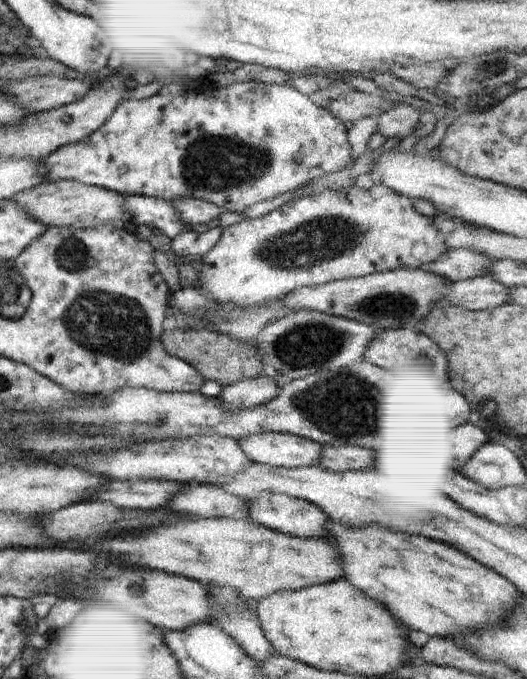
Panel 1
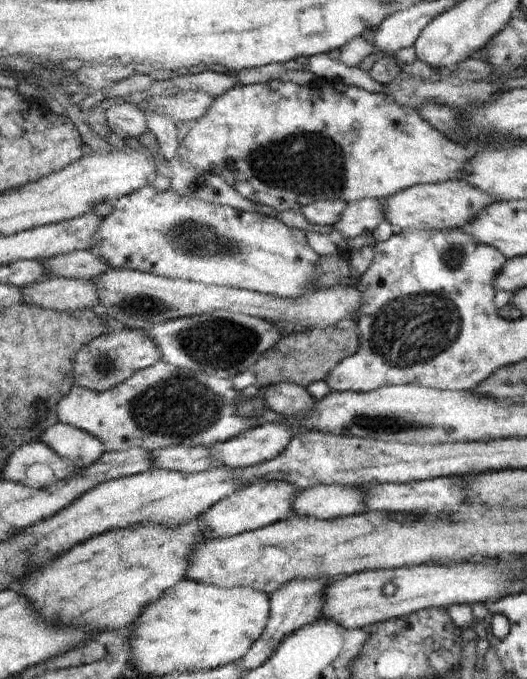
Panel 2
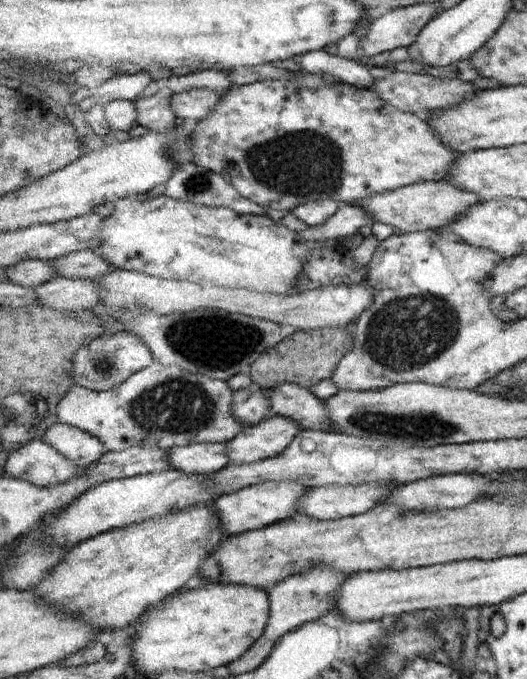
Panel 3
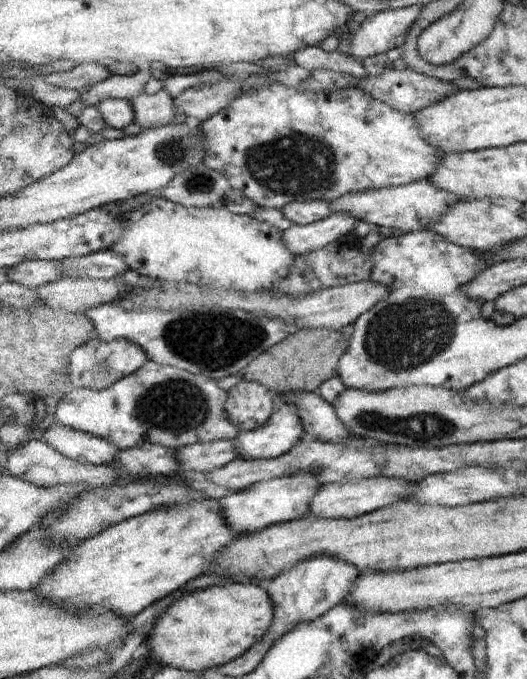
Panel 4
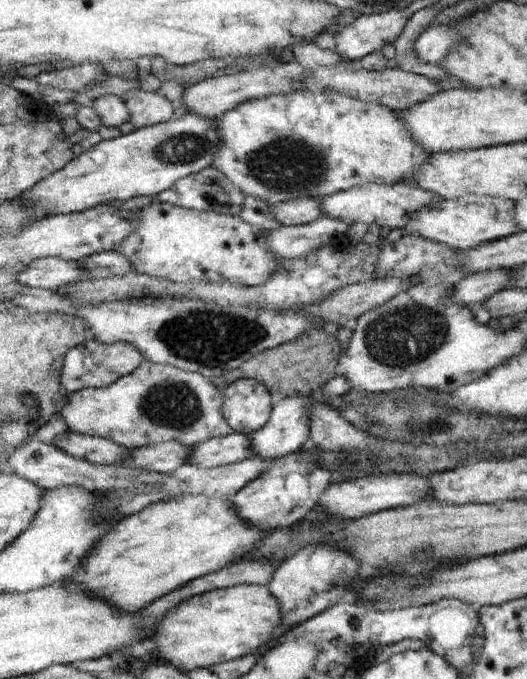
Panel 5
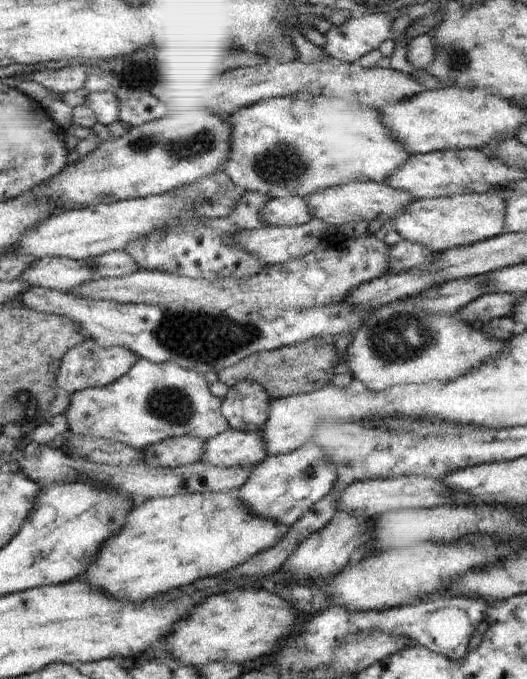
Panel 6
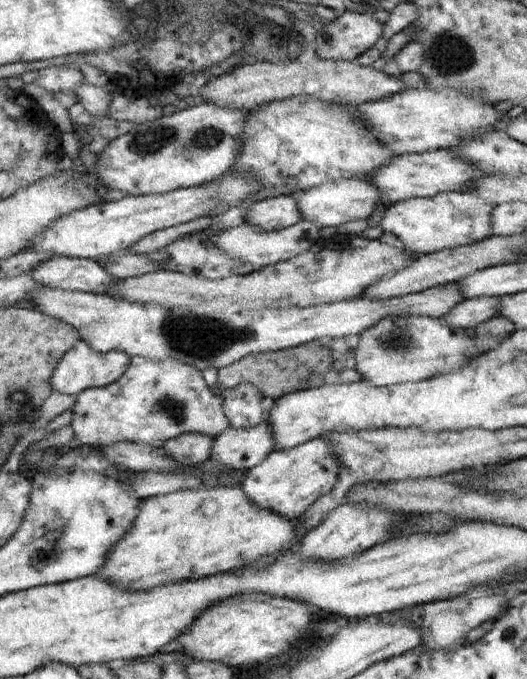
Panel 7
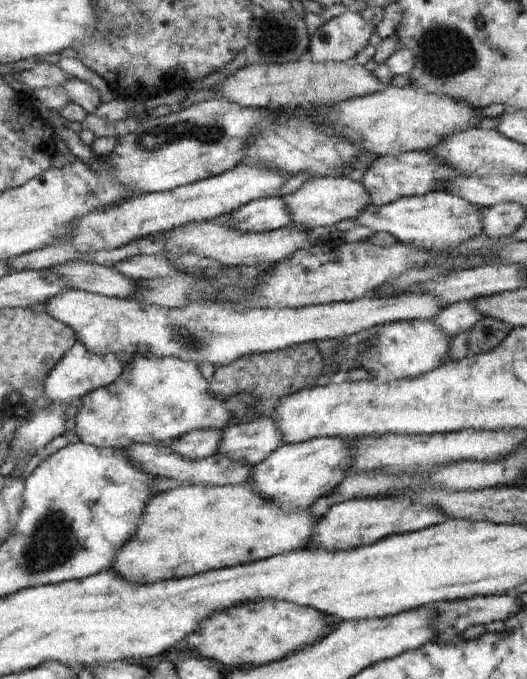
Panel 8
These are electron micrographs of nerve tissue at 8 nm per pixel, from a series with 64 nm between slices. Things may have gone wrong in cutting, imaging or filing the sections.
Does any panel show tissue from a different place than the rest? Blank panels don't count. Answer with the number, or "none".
none

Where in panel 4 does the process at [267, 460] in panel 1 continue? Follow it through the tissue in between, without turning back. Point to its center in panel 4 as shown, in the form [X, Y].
[283, 432]

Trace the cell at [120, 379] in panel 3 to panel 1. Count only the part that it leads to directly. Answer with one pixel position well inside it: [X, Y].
[414, 360]

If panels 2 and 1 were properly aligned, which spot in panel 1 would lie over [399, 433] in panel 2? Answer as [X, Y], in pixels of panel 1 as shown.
[127, 433]

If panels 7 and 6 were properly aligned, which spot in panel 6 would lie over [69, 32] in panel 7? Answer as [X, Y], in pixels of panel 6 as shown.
[69, 32]

